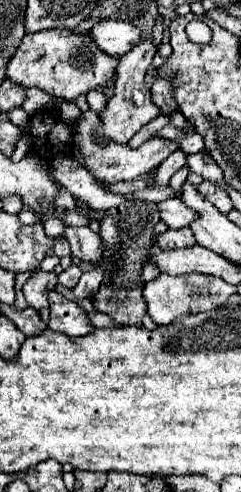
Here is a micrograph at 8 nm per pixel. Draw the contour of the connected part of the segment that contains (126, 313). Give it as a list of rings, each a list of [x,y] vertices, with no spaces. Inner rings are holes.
[[[145,263],[141,269],[141,281],[135,289],[115,289],[111,279],[105,279],[91,299],[95,309],[101,313],[107,313],[117,325],[137,325],[141,327],[141,319],[147,313],[147,303],[141,295],[143,285],[159,275],[157,267],[151,263]]]

